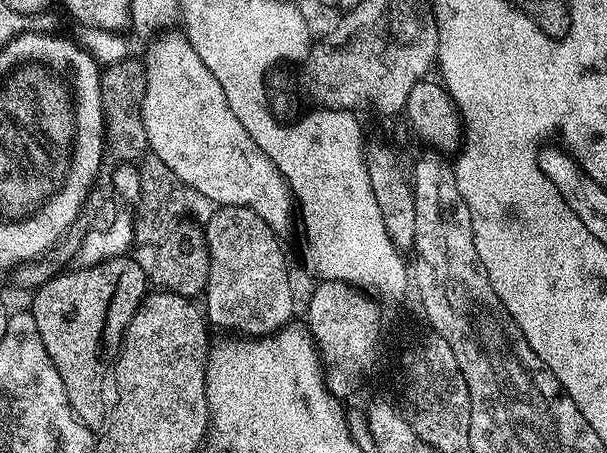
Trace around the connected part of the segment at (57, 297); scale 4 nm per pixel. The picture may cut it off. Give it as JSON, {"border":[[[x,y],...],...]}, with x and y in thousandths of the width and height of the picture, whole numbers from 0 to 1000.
{"border":[[[214,561],[193,565],[158,587],[124,589],[124,600],[104,598],[54,647],[53,687],[59,702],[59,728],[66,728],[66,746],[72,746],[72,773],[79,773],[79,790],[86,790],[92,826],[99,826],[99,843],[105,843],[105,870],[112,870],[112,887],[125,923],[145,951],[157,958],[166,956],[175,929],[175,901],[168,892],[168,854],[175,850],[175,826],[188,799],[185,773],[196,773],[181,768],[175,742],[204,742],[206,724],[244,647],[242,594],[232,592],[217,567]]]}

